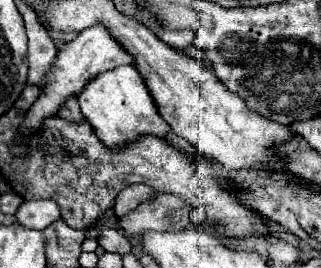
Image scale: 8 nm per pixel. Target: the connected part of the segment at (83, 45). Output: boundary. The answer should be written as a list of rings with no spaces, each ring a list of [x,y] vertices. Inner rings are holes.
[[[94,24],[94,26],[86,28],[86,30],[82,30],[74,40],[70,40],[66,44],[66,48],[62,52],[58,52],[58,56],[56,56],[56,60],[52,64],[52,72],[48,74],[48,86],[44,88],[44,92],[36,100],[36,104],[32,104],[32,108],[28,112],[28,118],[24,120],[22,130],[26,134],[36,130],[46,116],[54,116],[58,112],[60,104],[70,94],[78,94],[82,90],[82,86],[92,76],[96,76],[98,72],[106,72],[106,70],[110,70],[114,66],[120,66],[120,64],[132,64],[134,66],[134,58],[132,58],[132,54],[120,42],[116,42],[116,38],[112,38],[108,26]]]

